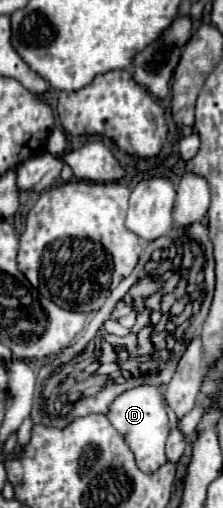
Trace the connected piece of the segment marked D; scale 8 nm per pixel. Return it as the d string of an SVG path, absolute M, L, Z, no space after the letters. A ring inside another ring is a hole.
M141 385L141 387L125 391L111 403L107 417L111 425L125 437L125 443L133 451L141 471L153 473L167 461L165 439L169 433L169 421L167 421L167 411L165 411L165 405L157 387Z

